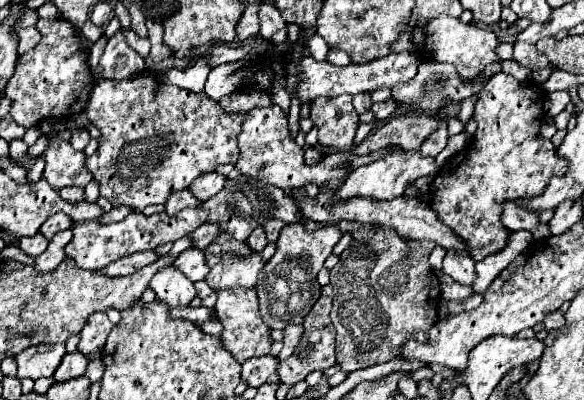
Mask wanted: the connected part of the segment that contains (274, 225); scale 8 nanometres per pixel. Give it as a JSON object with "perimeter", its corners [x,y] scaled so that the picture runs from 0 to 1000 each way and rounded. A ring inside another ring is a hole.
{"perimeter":[[[461,550],[461,555],[450,560],[450,575],[454,575],[454,585],[457,585],[457,605],[461,605],[461,610],[467,610],[467,605],[478,595],[481,570],[485,570],[485,555],[478,555],[478,550]]]}

